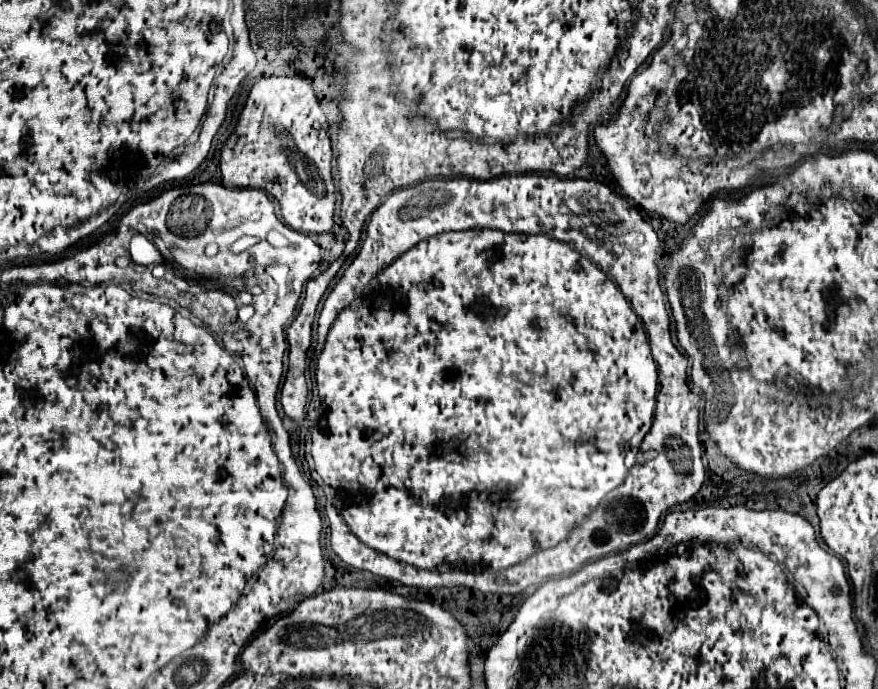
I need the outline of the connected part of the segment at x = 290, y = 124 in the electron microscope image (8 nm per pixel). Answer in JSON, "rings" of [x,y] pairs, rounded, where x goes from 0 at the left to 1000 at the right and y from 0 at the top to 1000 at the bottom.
{"rings":[[[303,112],[296,115],[273,164],[264,202],[257,205],[251,225],[253,260],[262,271],[292,271],[308,280],[321,298],[323,321],[344,338],[369,338],[378,332],[383,271],[378,266],[378,213],[374,176],[362,152],[353,120],[342,112]]]}

